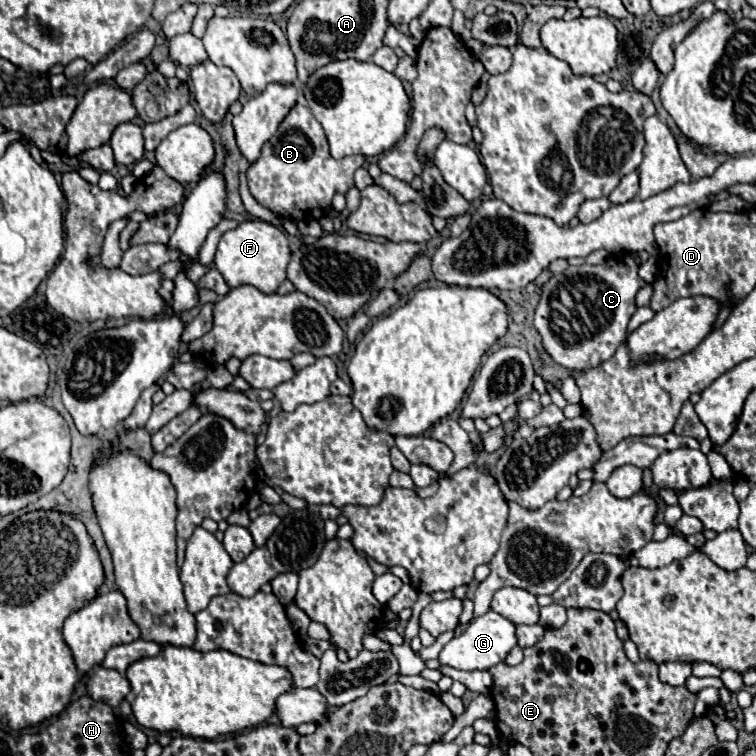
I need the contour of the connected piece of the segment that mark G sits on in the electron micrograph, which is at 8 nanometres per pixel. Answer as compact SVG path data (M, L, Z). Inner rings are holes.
M486 612L484 616L474 618L468 628L454 636L440 652L438 660L440 664L458 668L458 670L490 670L492 666L496 666L498 662L502 662L506 658L506 654L516 646L516 634L514 634L514 624L510 620L506 620L504 616L496 614L496 612Z

